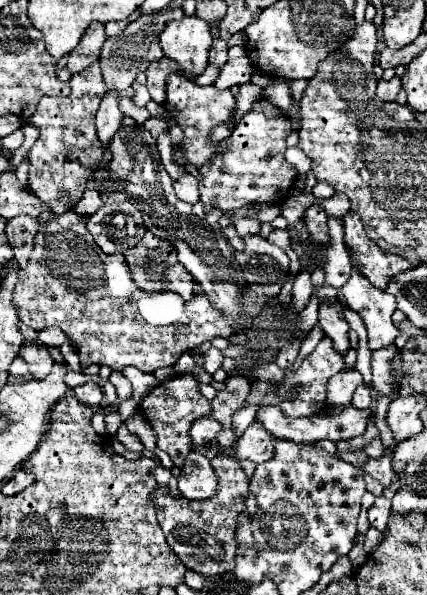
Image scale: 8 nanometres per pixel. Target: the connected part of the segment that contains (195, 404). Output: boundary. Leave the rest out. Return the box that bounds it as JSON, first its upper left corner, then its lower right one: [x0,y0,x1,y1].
[137,372,211,468]

